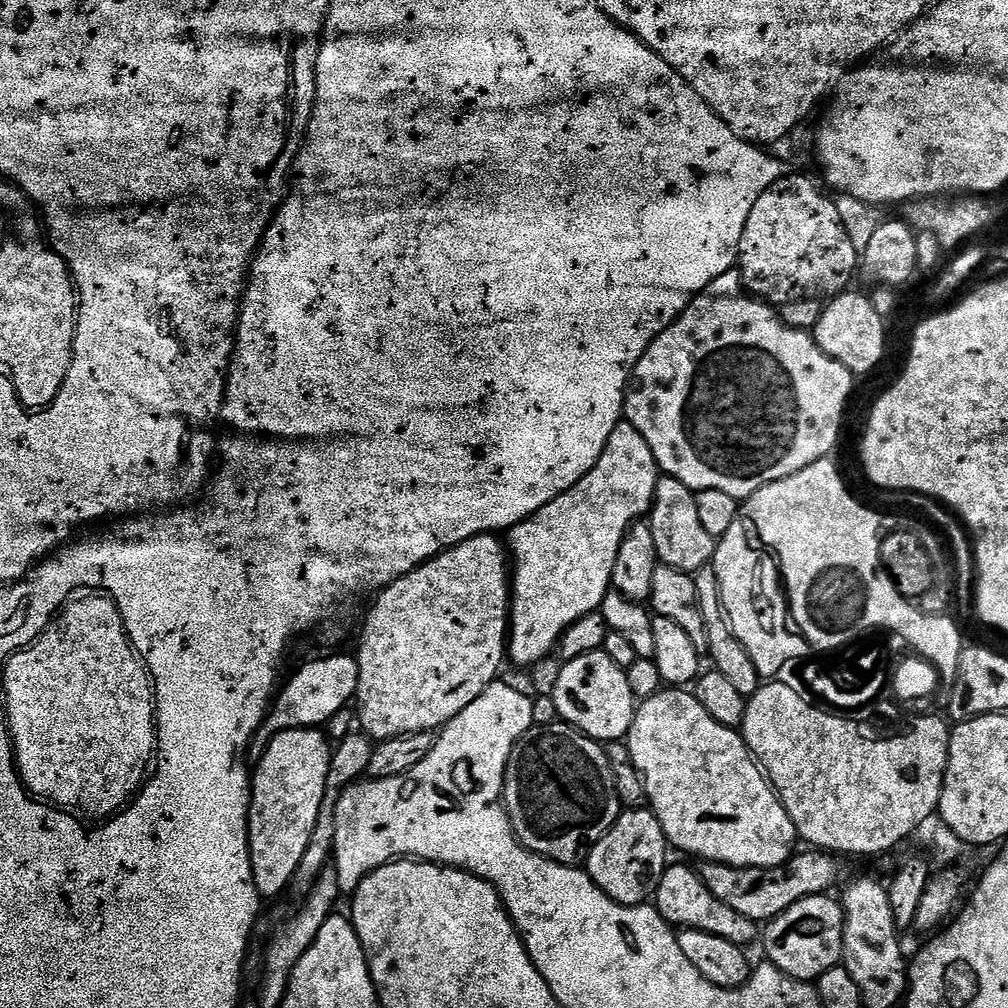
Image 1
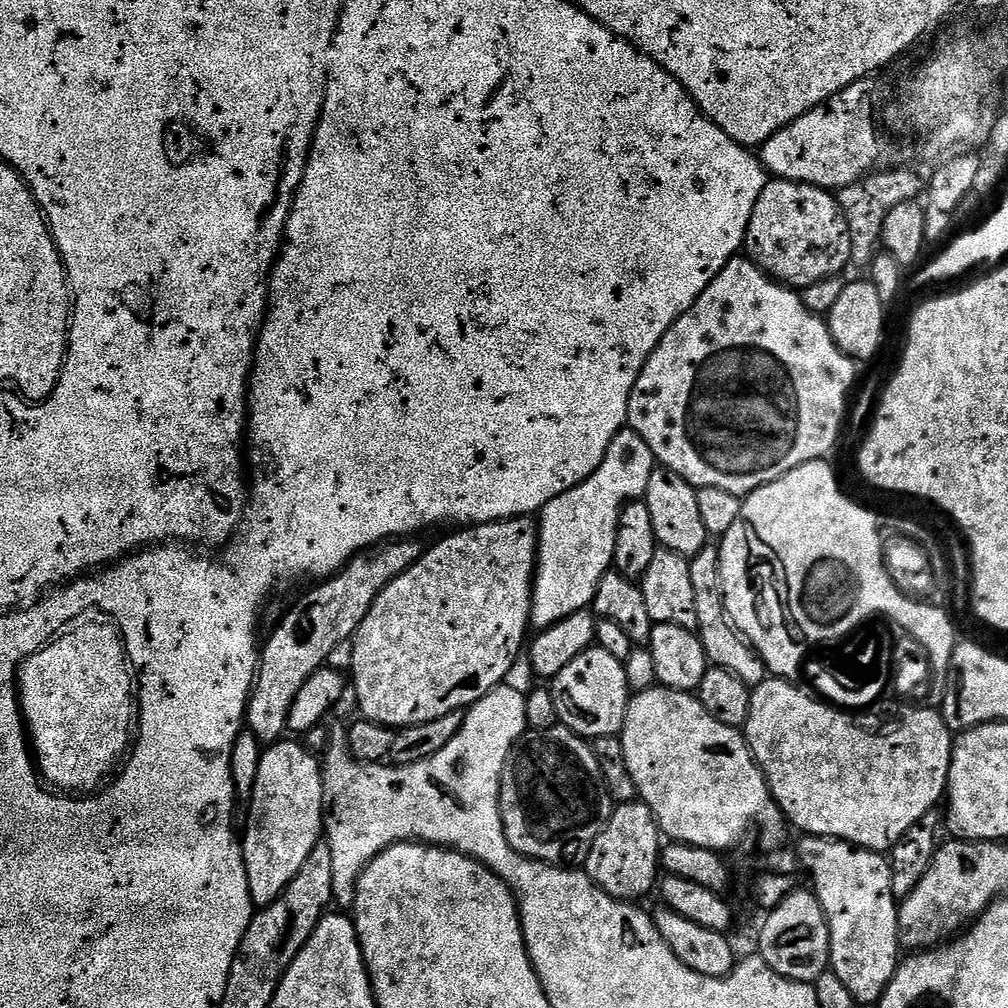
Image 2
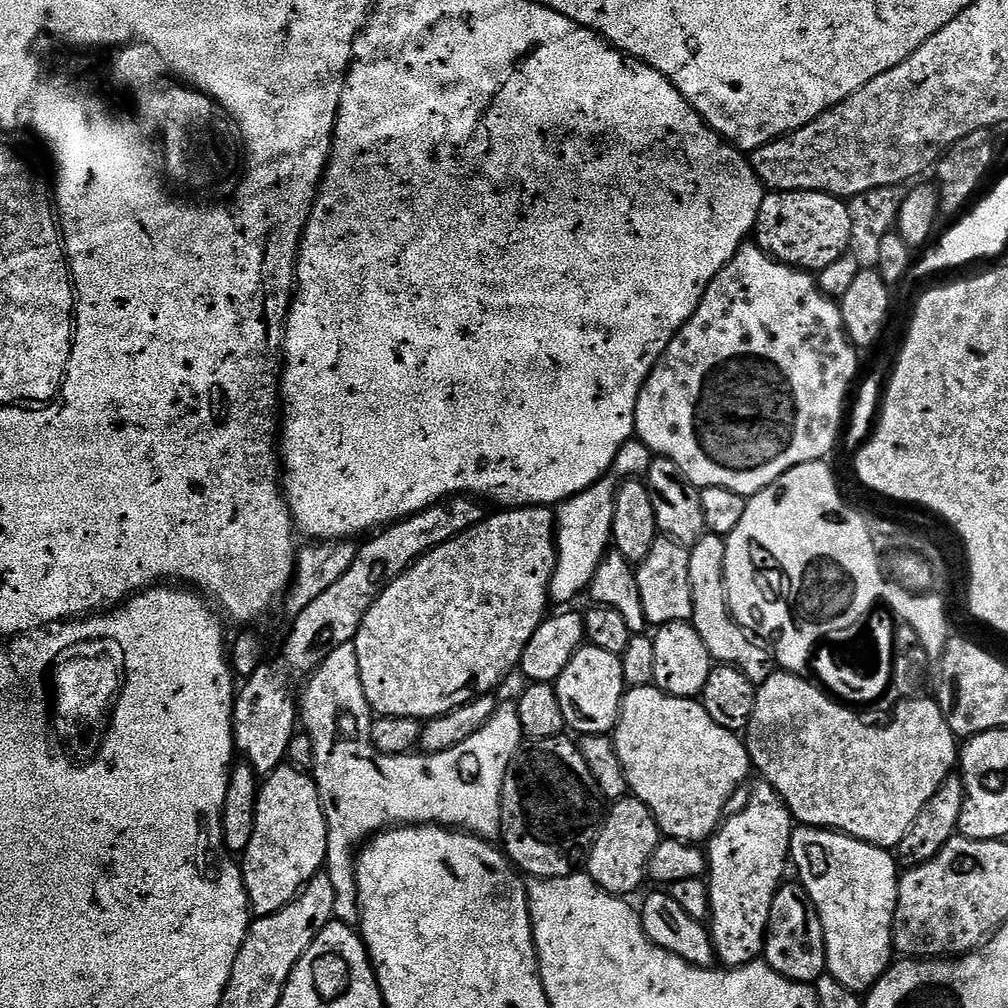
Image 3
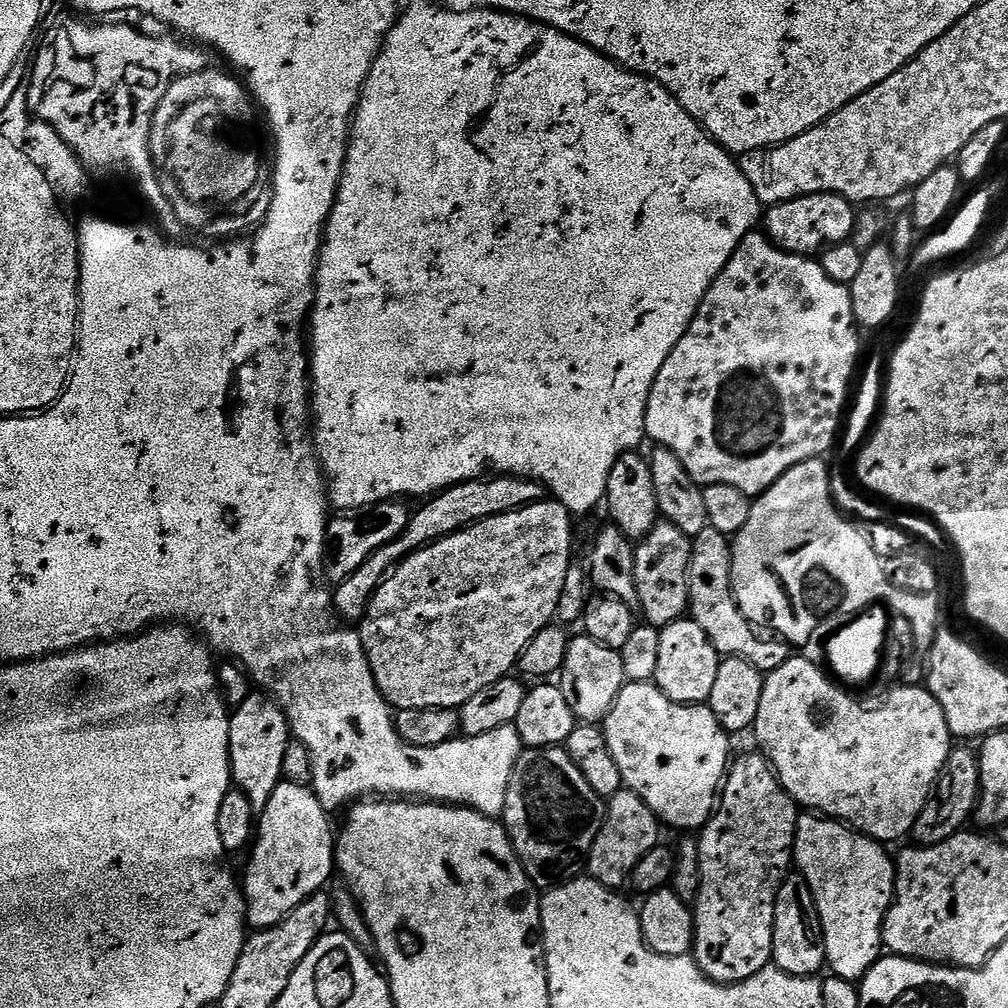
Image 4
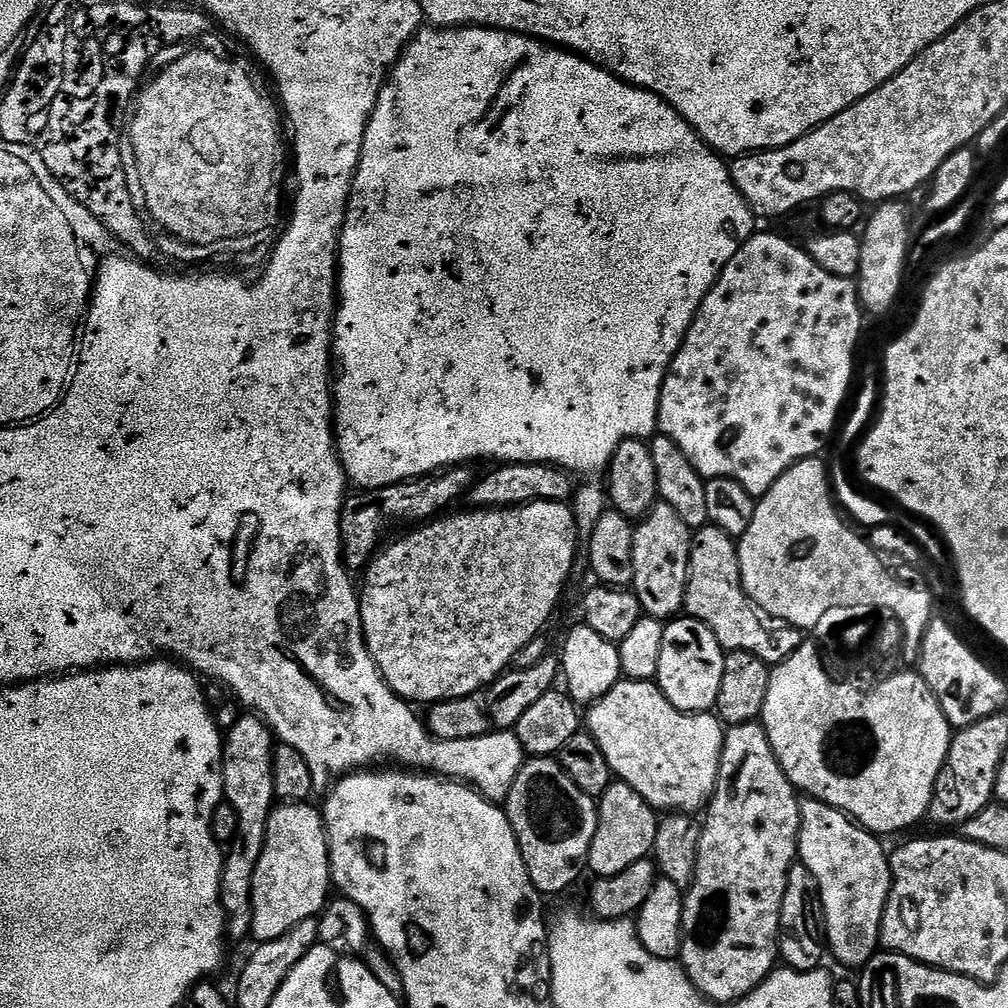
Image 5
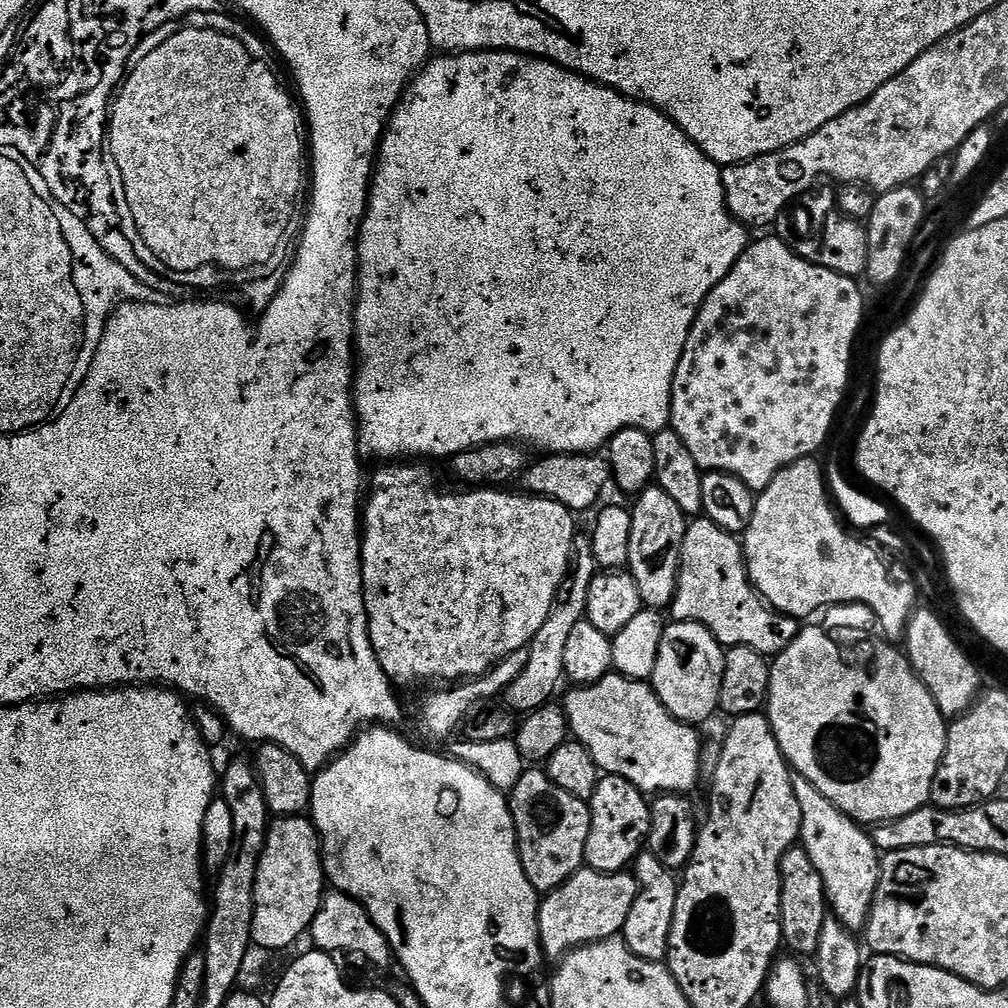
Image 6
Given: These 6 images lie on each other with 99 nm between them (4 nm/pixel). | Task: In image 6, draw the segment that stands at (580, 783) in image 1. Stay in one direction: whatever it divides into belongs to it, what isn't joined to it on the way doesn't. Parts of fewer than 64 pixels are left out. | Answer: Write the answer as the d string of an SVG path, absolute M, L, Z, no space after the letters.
M532 766L524 771L522 778L518 778L513 786L510 807L522 870L536 887L537 893L553 892L585 867L584 851L592 817L589 801L580 800L574 794L566 794L562 786L554 786L554 782L550 782L547 771Z

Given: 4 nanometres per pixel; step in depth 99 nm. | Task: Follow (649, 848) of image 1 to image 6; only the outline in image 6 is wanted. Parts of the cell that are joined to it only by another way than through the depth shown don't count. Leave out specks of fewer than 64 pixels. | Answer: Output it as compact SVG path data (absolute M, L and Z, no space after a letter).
M601 775L590 801L592 817L584 863L596 872L625 871L645 847L650 830L650 804L645 793L621 776Z

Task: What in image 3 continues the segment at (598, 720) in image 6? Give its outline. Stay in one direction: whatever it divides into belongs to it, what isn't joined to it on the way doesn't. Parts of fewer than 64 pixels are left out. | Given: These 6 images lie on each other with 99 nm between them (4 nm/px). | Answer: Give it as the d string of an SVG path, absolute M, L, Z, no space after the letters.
M655 686L628 688L625 691L614 739L618 758L622 758L629 793L652 811L661 833L674 840L707 841L725 819L724 807L728 799L750 773L748 750L745 741L737 733L722 730L722 726L718 726L718 722L706 714L699 699L671 696Z

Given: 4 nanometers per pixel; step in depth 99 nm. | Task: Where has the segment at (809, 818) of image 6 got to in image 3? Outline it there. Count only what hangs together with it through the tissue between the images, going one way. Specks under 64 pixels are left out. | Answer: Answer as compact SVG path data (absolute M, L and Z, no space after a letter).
M796 826L792 830L791 867L796 868L799 883L810 894L818 910L818 918L824 931L824 949L828 966L827 975L838 978L842 986L852 992L867 993L879 982L894 960L892 947L892 923L898 902L901 869L898 860L889 849L867 844L844 832L834 832L827 828Z

